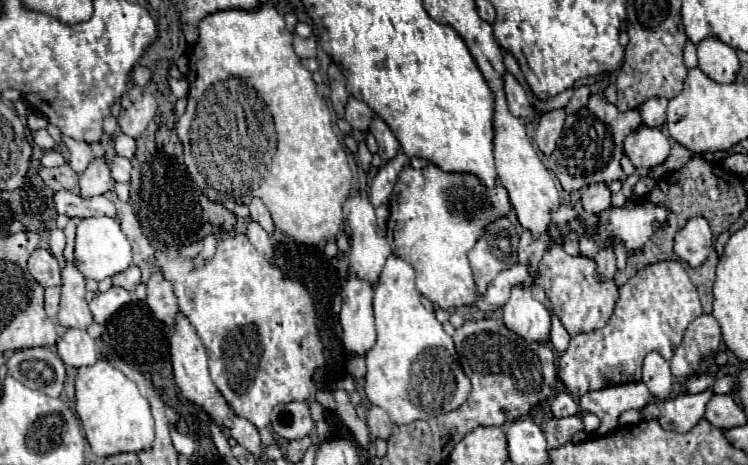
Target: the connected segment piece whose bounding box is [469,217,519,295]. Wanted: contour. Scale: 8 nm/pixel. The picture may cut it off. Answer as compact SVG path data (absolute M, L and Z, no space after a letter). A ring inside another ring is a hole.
M509 217L491 223L479 243L469 251L477 295L505 269L517 263L517 227Z

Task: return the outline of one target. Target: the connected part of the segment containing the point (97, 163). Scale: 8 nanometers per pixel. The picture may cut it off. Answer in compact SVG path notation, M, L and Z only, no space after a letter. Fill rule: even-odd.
M105 157L93 159L91 165L85 169L85 173L81 175L81 195L83 197L95 197L95 195L103 195L105 191L111 189L113 181L111 181L111 171L109 171L109 163Z

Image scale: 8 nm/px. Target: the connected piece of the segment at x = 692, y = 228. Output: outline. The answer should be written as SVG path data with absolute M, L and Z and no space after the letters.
M703 217L689 219L687 225L675 235L675 253L689 263L691 267L699 267L713 247L713 235Z

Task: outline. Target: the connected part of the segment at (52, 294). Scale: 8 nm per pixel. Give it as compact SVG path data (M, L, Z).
M47 287L45 289L45 311L47 311L49 317L57 317L59 297L61 297L61 289L59 287Z

